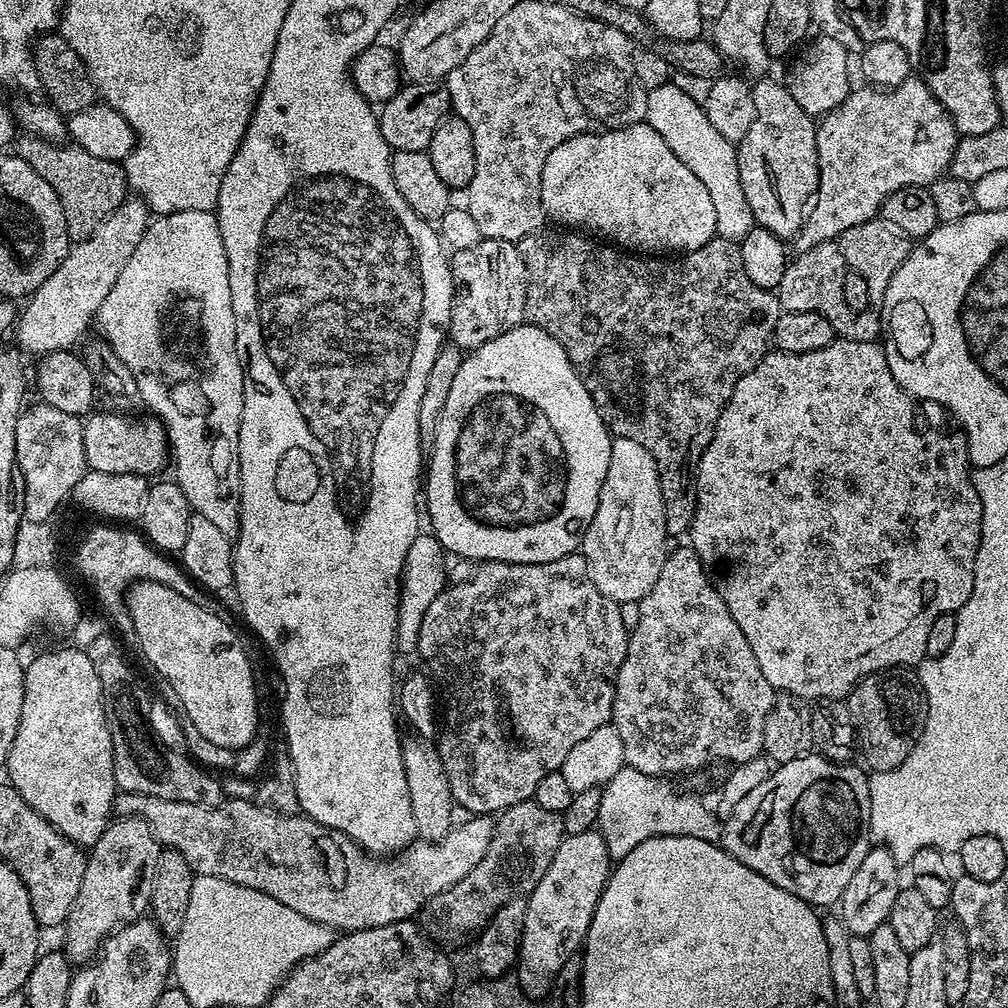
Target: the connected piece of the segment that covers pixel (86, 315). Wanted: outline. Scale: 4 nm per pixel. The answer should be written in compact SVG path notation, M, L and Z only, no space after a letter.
M126 198L105 218L102 226L98 226L98 230L94 230L94 234L90 234L90 238L75 241L69 247L66 258L60 263L58 270L54 274L50 274L50 278L46 278L46 282L42 282L42 286L38 286L38 290L32 293L30 299L25 303L29 304L19 313L14 325L14 335L16 334L17 340L15 343L18 345L19 351L24 354L33 352L33 357L39 358L46 352L67 352L75 349L77 347L75 344L79 345L85 339L84 331L91 324L93 327L94 319L100 311L102 302L106 302L106 294L110 294L114 282L118 282L118 274L122 274L122 266L126 266L126 262L130 262L130 254L134 254L138 242L142 242L149 223L148 205L139 198Z

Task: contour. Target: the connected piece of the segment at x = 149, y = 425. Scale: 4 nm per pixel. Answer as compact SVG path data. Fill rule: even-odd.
M96 410L87 417L84 446L91 471L102 474L138 474L152 478L155 472L163 470L164 459L167 461L170 456L168 433L164 425L155 418L148 418L145 424L132 419L136 418L125 419L121 413L111 410Z

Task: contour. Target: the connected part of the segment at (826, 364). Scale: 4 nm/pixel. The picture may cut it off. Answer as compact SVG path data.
M837 338L820 350L806 354L769 350L757 364L739 378L720 412L714 434L696 463L694 487L696 509L690 533L690 547L698 554L718 590L726 610L738 622L754 658L758 658L766 682L777 693L798 696L805 702L844 700L864 676L883 668L907 668L919 665L928 656L926 637L934 618L947 612L959 612L974 590L974 566L982 534L982 502L974 490L973 469L968 463L967 447L959 439L927 432L916 417L917 401L890 374L886 354L871 340Z

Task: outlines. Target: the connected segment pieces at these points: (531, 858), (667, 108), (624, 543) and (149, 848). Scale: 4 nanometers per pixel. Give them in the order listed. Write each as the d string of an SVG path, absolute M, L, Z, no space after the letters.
M535 799L523 800L499 813L486 858L466 878L454 882L442 894L434 894L420 909L418 923L425 936L437 946L460 944L467 936L480 933L506 902L527 897L546 874L546 866L554 862L554 854L558 854L558 846L566 835L564 819L559 812L542 810Z
M669 82L657 88L647 89L648 115L646 122L662 138L666 138L666 146L678 154L678 159L687 168L694 170L694 175L700 179L702 186L714 202L714 222L716 235L723 240L741 241L750 234L754 226L750 206L746 202L746 193L742 190L742 178L738 178L737 145L733 141L722 138L717 128L706 118L704 105L696 100L684 88L679 88L675 82Z
M617 436L612 441L610 466L606 466L606 482L602 482L602 490L598 494L598 510L594 510L594 518L588 523L582 541L582 555L590 578L602 595L617 605L635 605L643 596L650 594L654 582L658 582L658 574L669 551L670 537L666 530L658 466L654 458L650 458L650 450L646 450L646 446L638 446L638 442L630 438Z
M122 816L109 823L102 838L98 838L98 842L91 845L87 853L88 865L82 874L82 886L78 890L78 898L62 928L64 931L62 951L69 960L73 962L91 961L99 953L100 945L116 929L124 927L125 924L132 924L149 911L154 886L154 870L158 866L161 851L162 846L154 838L150 826L146 826L146 822L142 822L137 816Z

